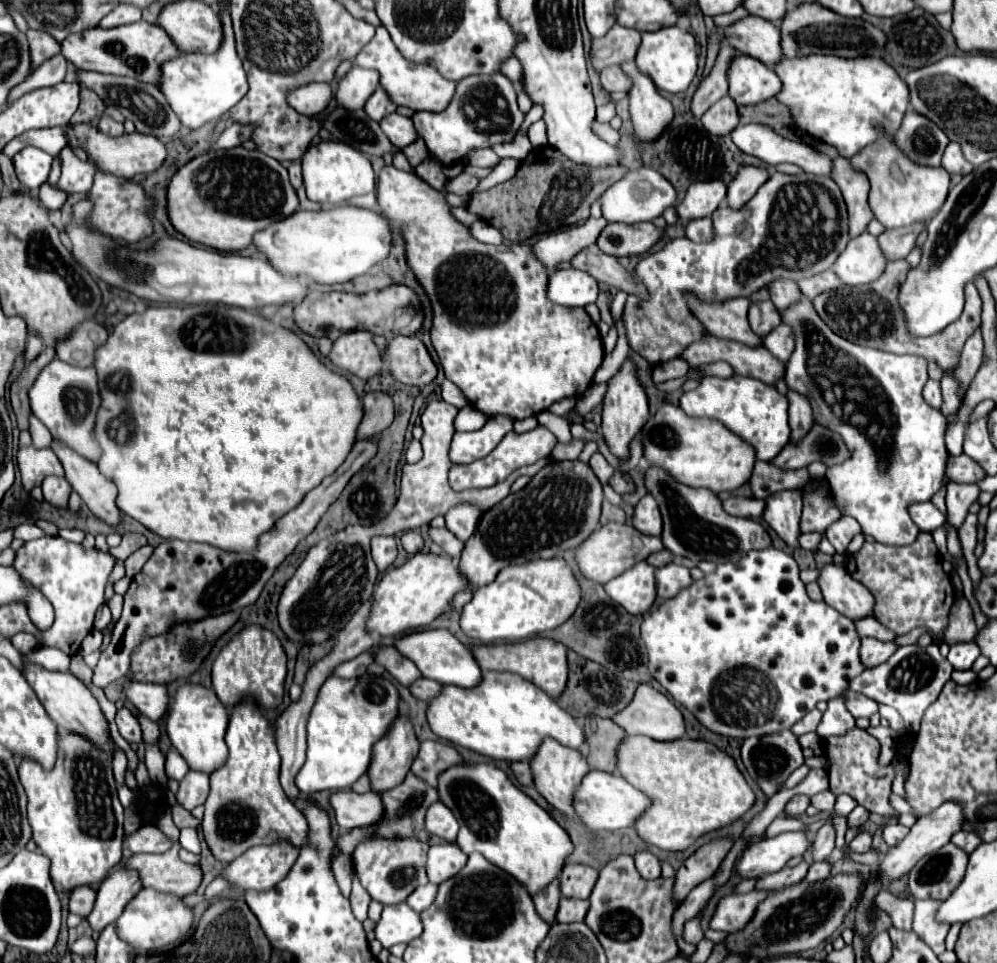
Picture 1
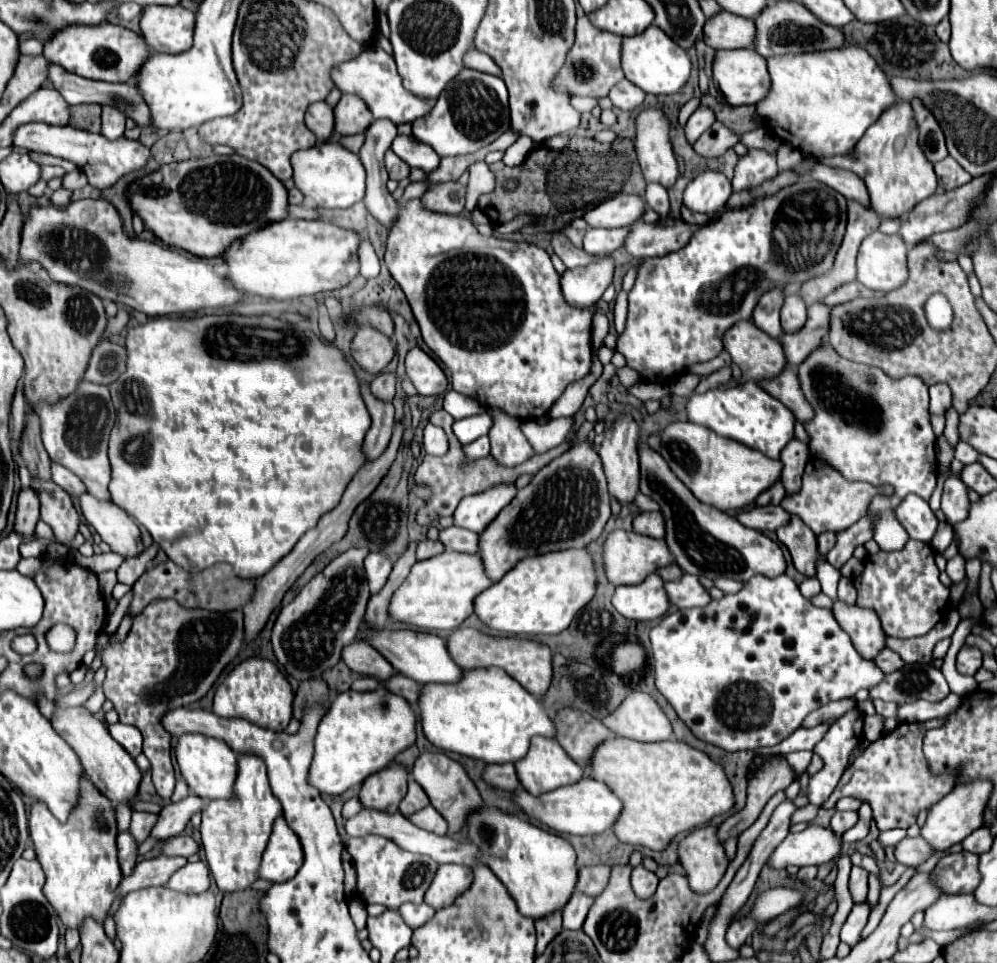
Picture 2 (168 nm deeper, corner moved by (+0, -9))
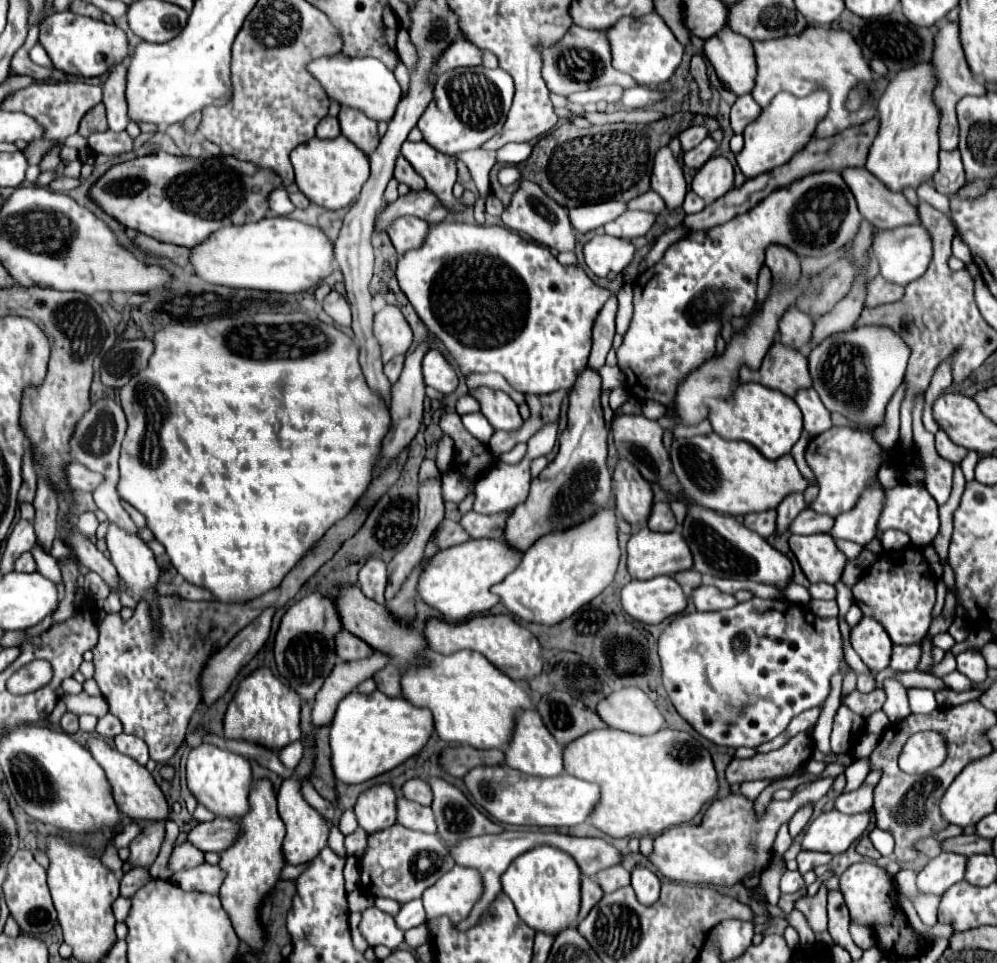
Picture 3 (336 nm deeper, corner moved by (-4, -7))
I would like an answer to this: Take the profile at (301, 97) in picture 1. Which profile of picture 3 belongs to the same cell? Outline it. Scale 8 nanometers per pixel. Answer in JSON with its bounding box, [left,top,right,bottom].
[317,117,339,139]

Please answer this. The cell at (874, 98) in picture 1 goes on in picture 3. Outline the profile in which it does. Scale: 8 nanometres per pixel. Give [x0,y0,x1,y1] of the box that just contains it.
[751,25,875,139]

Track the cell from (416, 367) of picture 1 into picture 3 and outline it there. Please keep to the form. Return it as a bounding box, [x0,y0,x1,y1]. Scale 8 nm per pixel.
[423,349,459,395]

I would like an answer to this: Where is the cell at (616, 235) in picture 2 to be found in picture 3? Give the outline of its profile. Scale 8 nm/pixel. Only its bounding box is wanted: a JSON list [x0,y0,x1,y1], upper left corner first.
[603,211,655,241]

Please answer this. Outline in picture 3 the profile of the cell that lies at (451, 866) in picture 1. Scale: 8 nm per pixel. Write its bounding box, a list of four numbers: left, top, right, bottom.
[423,865,481,923]

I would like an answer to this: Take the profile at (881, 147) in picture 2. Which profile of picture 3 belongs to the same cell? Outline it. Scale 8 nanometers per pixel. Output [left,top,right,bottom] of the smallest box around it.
[865,63,939,191]

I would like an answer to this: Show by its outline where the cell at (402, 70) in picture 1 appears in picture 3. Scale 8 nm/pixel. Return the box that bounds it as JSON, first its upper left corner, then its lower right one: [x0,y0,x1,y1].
[309,53,403,123]

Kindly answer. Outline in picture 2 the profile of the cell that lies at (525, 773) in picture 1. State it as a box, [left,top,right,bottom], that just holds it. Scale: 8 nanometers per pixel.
[483,763,519,791]

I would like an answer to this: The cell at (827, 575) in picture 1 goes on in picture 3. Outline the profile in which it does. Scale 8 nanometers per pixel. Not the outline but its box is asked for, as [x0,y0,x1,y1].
[851,617,893,673]

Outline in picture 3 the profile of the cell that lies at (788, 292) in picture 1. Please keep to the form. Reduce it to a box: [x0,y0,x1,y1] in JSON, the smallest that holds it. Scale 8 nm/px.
[779,305,813,349]

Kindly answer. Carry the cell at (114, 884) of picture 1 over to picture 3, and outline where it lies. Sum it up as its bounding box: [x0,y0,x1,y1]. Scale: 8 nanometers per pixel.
[169,843,203,871]

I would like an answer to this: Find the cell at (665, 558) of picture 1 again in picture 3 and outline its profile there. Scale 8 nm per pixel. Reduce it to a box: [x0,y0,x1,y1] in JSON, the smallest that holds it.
[673,569,701,591]

